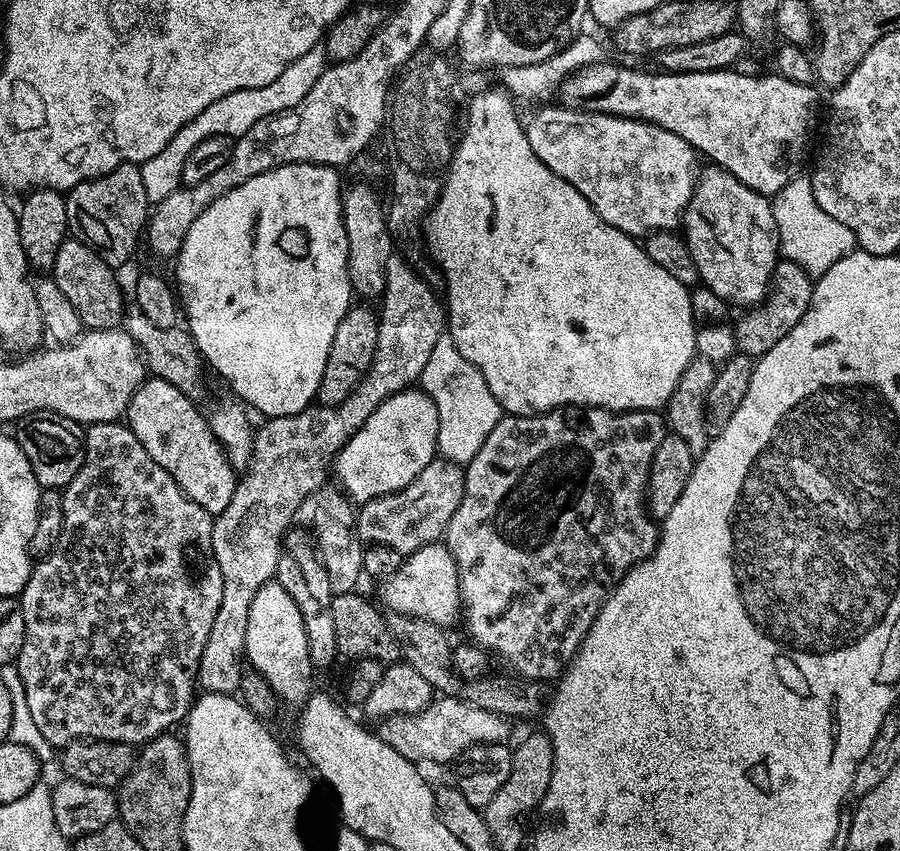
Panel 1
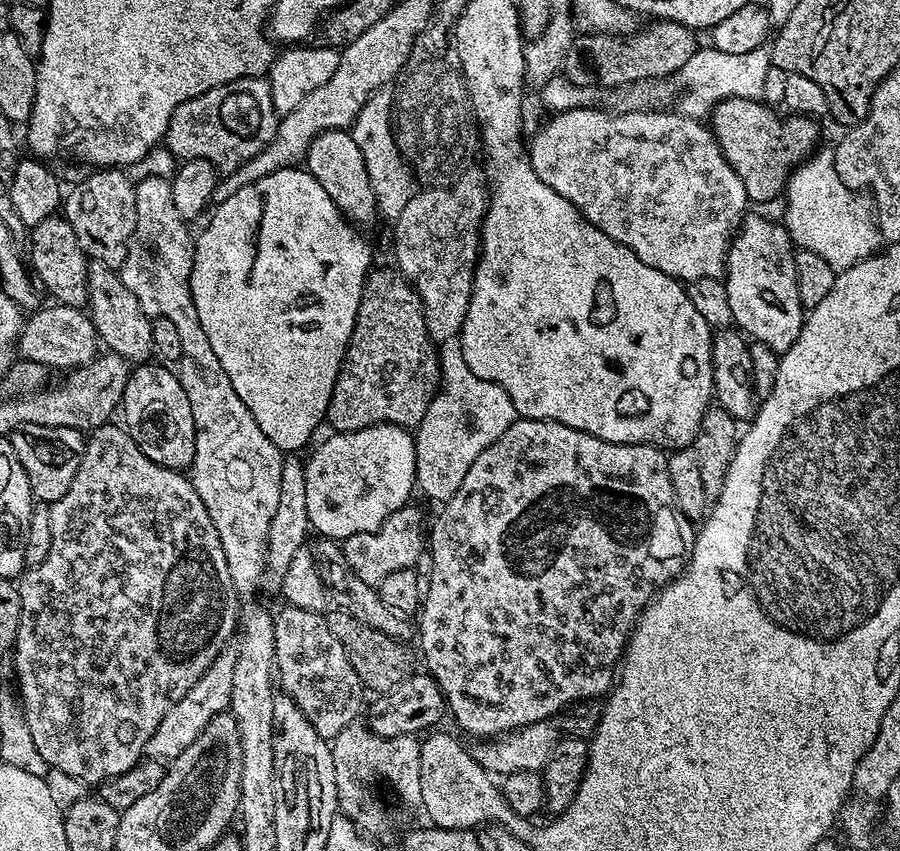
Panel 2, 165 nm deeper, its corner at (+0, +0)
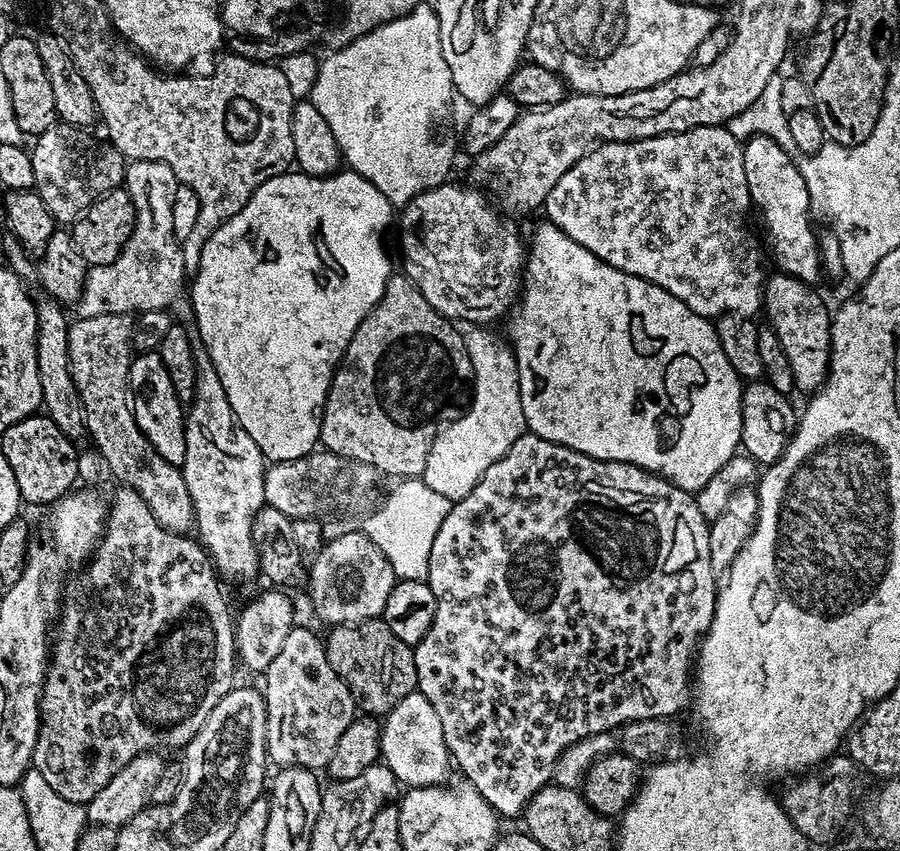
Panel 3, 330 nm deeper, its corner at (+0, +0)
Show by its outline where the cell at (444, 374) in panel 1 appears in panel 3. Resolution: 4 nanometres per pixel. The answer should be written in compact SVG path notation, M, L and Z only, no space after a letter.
M484 326L463 329L466 354L470 354L472 363L472 402L468 411L441 427L424 467L422 479L426 486L453 502L466 498L466 494L478 486L482 474L526 432L516 353L507 343L499 344L488 331Z

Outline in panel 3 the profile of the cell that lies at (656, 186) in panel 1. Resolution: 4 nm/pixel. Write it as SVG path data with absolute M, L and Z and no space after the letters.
M715 124L714 126L698 126L694 130L685 132L651 136L645 140L609 140L595 145L581 160L574 162L574 166L570 166L570 170L566 170L566 174L562 174L562 178L558 178L554 190L550 190L550 194L544 200L542 212L543 215L548 215L545 216L547 223L558 226L558 230L562 230L570 238L574 238L574 242L578 242L578 246L586 246L586 250L590 250L590 254L594 254L602 262L606 262L626 274L634 274L638 278L662 286L662 290L674 294L674 298L686 302L686 306L690 306L690 310L694 310L694 314L709 318L719 318L725 314L752 318L757 315L756 311L758 313L761 311L764 303L766 271L764 272L764 264L760 261L761 241L758 236L758 241L756 241L755 234L748 229L748 224L744 221L748 216L748 208L750 212L750 190L746 186L744 144L736 140L734 134L728 132L727 127Z

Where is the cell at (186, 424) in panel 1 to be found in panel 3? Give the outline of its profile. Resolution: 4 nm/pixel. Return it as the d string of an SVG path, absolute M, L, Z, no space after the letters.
M159 351L133 355L128 390L132 394L134 418L142 434L146 434L150 446L154 446L154 450L158 450L158 454L162 454L166 462L177 466L183 465L186 458L186 438L184 437L186 408L176 396L174 382L170 382L170 374L166 374L166 366L162 366Z

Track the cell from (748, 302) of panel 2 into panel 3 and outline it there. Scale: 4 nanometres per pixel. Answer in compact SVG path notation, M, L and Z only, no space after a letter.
M787 274L769 275L764 286L763 311L768 311L770 326L778 334L778 342L782 342L782 350L786 350L786 358L790 358L790 370L794 370L795 391L811 394L820 391L828 378L828 363L832 357L832 316L830 308L824 305L824 300L815 291L815 287L801 282L798 278Z

